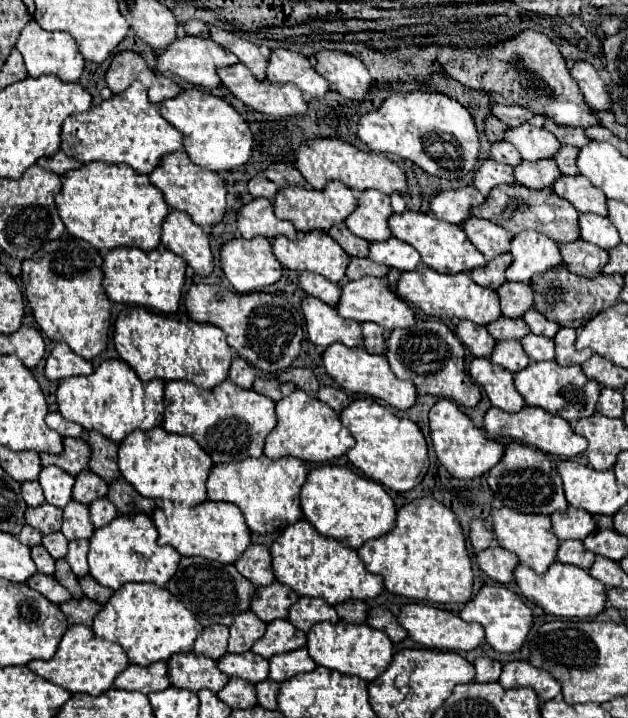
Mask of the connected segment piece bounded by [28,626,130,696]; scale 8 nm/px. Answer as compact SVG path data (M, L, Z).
M70 626L58 646L58 652L52 660L32 660L32 664L28 664L28 668L42 676L44 680L62 686L66 690L70 690L72 694L88 694L88 696L100 696L102 692L108 692L114 684L114 678L126 670L126 666L130 664L126 652L108 640L98 638L92 628L88 626Z

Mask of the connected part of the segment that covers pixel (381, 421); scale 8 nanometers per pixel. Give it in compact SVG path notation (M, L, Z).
M372 398L354 400L348 408L344 408L340 418L356 440L356 446L348 452L348 460L368 478L396 492L408 492L422 482L430 460L426 440L414 422L394 416L388 408Z

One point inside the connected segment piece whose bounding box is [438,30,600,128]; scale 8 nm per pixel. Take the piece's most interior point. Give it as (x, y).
(529, 71)

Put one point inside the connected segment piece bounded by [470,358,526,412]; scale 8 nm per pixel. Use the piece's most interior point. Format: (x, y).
(499, 384)

